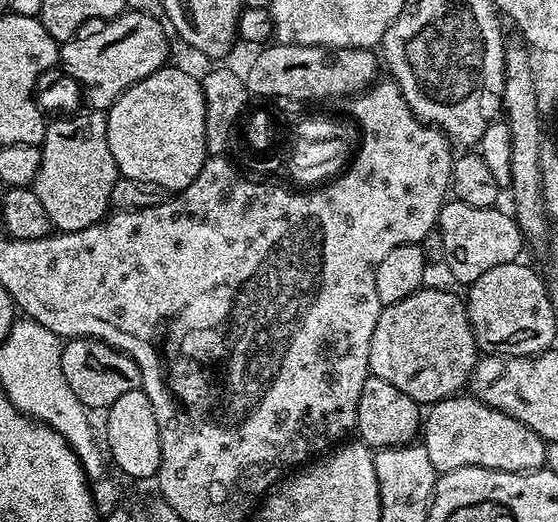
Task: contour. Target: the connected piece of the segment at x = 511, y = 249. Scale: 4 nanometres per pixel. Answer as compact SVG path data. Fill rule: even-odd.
M456 199L446 200L441 206L441 213L437 217L436 228L440 229L443 235L443 265L449 268L449 273L457 281L462 281L465 287L473 284L483 271L491 271L491 267L499 267L503 263L511 263L518 260L522 255L521 241L523 234L517 222L508 213L505 214L501 207L484 209L483 207L467 207L467 203Z

